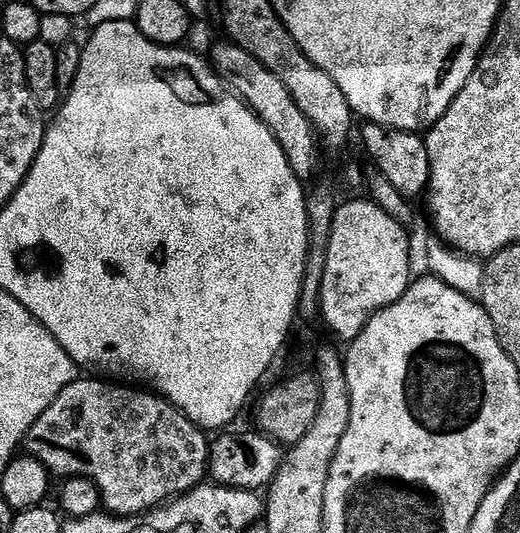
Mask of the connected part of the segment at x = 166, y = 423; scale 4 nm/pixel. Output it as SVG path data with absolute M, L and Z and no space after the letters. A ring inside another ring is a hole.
M79 377L76 378L74 383L69 384L56 397L53 405L49 405L49 409L45 409L45 413L41 413L41 417L27 431L27 438L25 440L26 454L33 456L37 461L41 461L41 465L45 465L52 476L62 477L63 479L88 479L89 481L93 481L93 485L97 485L97 489L99 490L102 506L110 514L124 517L141 515L144 511L153 511L155 508L163 506L164 503L172 499L178 499L180 495L186 495L188 491L200 486L208 478L209 468L207 462L211 456L211 443L209 442L208 432L204 428L198 427L184 411L178 411L162 395L154 394L150 390L136 389L131 385L120 385L118 382L108 381L103 377L87 378L91 379Z

